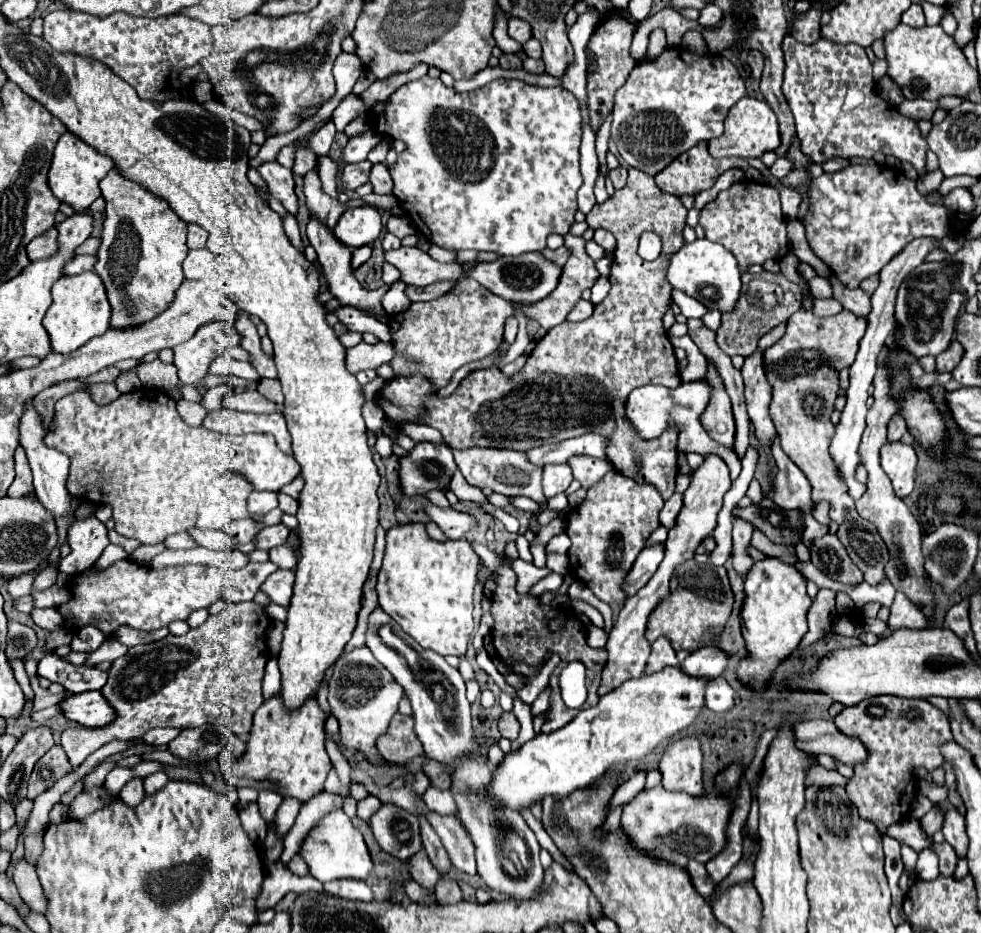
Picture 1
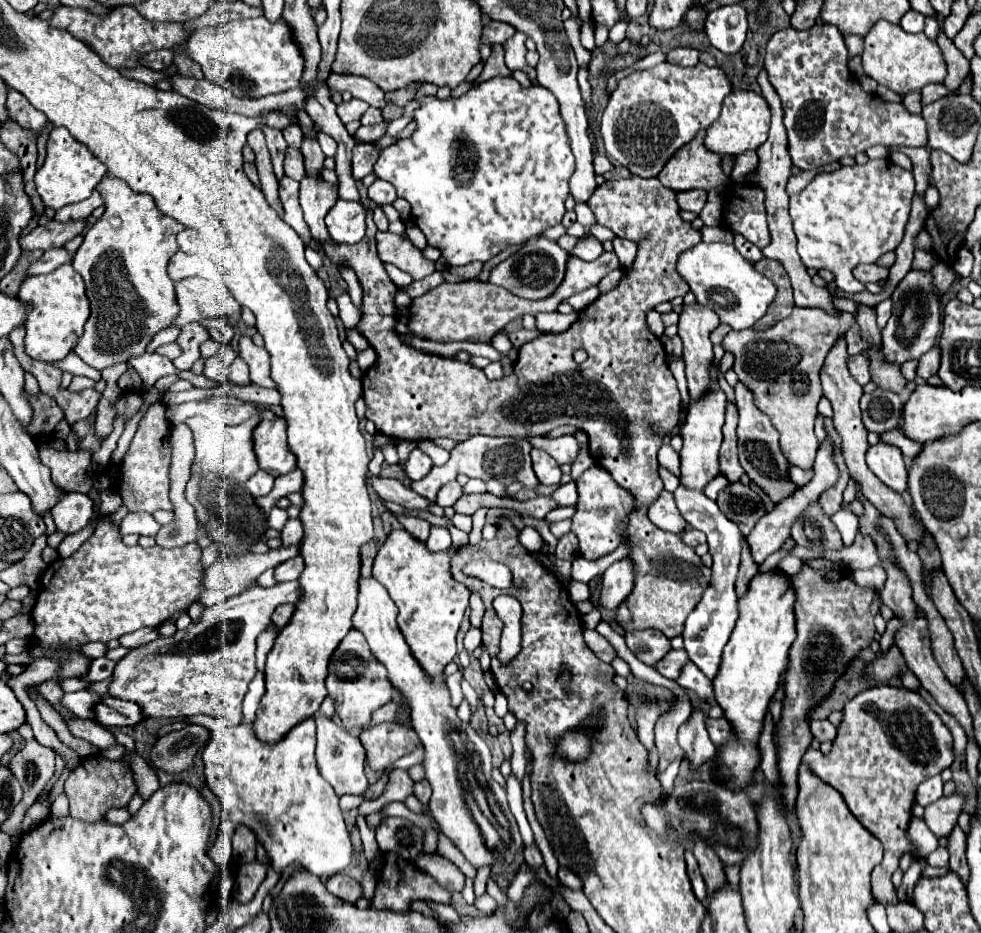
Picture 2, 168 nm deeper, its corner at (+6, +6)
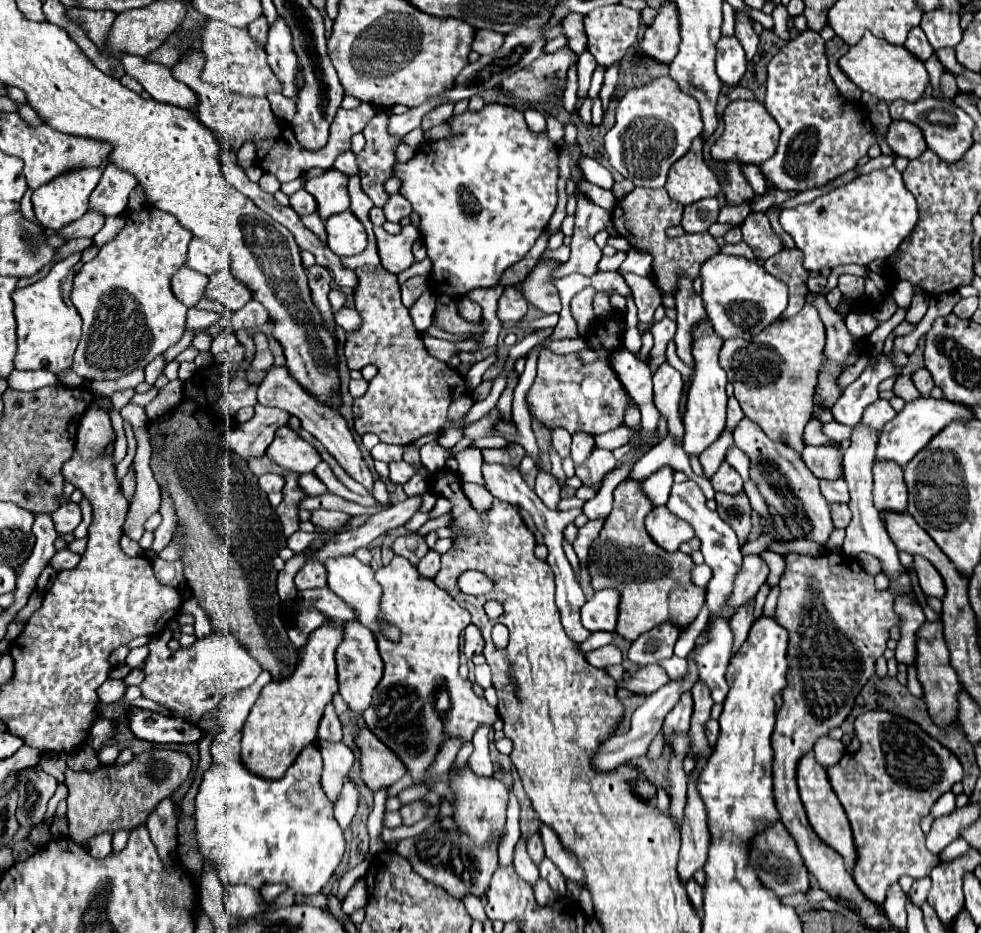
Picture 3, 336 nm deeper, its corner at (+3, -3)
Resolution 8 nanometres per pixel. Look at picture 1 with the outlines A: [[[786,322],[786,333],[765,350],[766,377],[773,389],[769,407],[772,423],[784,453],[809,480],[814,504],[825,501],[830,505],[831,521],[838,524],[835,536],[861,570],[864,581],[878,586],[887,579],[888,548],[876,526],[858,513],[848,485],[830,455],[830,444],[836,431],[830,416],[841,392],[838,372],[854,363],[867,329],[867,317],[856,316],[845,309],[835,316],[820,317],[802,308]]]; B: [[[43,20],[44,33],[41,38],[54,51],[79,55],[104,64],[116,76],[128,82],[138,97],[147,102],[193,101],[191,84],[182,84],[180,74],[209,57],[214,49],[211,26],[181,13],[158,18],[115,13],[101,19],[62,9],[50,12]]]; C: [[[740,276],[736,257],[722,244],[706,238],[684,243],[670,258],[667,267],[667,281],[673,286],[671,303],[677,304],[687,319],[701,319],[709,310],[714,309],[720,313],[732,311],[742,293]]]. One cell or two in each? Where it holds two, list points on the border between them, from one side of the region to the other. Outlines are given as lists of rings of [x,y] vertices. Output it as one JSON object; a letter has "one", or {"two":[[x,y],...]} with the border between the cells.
{"A":"one","B":"one","C":{"two":[[673,289],[680,289],[691,297],[695,297],[709,309]]}}

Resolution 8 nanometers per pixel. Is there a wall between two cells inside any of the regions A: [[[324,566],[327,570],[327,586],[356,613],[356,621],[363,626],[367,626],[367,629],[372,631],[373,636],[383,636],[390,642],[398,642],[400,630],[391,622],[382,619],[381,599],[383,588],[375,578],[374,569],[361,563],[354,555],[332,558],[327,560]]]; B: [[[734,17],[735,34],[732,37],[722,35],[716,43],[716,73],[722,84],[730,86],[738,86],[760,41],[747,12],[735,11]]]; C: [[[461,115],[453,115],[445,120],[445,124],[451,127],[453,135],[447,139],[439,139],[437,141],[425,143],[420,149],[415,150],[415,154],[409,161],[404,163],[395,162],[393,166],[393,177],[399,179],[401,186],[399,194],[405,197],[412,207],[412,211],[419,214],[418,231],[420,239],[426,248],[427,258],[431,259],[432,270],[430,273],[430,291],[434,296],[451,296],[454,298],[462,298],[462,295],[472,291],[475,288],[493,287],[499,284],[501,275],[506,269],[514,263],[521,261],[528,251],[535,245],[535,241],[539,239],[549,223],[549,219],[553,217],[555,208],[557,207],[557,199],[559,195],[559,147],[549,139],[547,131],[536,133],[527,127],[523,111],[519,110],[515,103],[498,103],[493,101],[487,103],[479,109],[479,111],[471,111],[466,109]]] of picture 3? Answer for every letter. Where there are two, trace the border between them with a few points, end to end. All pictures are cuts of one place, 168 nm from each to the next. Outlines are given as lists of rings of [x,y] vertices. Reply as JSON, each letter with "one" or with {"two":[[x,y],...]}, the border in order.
{"A":"one","B":{"two":[[735,34],[742,48],[747,62]]},"C":"one"}

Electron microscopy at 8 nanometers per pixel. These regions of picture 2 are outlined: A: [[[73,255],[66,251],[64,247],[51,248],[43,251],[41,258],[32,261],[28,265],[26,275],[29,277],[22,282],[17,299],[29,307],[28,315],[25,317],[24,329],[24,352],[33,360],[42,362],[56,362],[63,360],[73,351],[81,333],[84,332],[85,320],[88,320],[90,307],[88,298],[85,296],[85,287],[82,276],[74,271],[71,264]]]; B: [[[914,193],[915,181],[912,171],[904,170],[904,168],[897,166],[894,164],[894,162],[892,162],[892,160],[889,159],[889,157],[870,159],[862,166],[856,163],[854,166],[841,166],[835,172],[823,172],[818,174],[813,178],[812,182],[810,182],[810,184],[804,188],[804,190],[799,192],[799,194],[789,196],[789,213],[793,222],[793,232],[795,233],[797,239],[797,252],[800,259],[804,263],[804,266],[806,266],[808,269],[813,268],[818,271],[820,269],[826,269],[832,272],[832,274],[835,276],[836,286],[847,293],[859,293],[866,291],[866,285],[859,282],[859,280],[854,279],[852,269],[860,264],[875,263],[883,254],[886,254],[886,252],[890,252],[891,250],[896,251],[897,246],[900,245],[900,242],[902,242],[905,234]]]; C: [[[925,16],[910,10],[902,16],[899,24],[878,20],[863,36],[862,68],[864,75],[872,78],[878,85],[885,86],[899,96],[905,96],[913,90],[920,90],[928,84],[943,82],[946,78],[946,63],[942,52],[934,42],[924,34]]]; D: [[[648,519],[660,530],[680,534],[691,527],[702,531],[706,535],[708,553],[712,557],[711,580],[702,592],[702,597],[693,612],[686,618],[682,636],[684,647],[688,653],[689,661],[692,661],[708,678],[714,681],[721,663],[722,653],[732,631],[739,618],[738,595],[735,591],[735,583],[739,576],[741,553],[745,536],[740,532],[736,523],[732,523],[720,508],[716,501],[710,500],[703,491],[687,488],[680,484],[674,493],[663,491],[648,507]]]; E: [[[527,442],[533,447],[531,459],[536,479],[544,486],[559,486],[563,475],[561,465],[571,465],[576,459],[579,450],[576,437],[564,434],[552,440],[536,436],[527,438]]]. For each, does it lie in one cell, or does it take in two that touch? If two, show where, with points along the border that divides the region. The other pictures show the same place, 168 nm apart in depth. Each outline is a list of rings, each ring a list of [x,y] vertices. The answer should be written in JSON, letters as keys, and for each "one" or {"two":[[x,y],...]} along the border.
{"A":{"two":[[70,263],[61,263],[47,273],[29,276]]},"B":"one","C":{"two":[[899,24],[905,31],[910,33],[922,32]]},"D":{"two":[[673,493],[675,505],[688,525]]},"E":{"two":[[533,447],[543,449],[560,465]]}}

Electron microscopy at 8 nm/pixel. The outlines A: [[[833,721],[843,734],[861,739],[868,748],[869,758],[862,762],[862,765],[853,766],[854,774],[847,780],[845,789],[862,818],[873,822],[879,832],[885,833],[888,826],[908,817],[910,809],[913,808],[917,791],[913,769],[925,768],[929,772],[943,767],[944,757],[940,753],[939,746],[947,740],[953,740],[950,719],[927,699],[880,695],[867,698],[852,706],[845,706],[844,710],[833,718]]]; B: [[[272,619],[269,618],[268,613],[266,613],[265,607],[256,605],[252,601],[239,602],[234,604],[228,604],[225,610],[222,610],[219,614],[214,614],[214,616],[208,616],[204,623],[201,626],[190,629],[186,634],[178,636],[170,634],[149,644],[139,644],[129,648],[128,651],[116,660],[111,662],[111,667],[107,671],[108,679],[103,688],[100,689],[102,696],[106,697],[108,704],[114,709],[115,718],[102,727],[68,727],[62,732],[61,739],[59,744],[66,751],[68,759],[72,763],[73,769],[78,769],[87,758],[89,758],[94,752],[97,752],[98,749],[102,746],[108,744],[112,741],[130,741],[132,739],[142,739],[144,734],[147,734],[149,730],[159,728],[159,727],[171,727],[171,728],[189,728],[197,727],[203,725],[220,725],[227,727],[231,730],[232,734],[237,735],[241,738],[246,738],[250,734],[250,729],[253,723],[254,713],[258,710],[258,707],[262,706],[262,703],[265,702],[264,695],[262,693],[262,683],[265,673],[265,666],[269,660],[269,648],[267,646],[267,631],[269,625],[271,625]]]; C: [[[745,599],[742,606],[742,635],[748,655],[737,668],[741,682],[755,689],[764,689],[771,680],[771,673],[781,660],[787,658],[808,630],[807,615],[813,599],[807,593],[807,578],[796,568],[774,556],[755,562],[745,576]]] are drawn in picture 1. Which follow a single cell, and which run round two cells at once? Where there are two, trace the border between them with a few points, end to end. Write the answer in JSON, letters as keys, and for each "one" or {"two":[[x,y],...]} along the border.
{"A":"one","B":"one","C":"one"}

